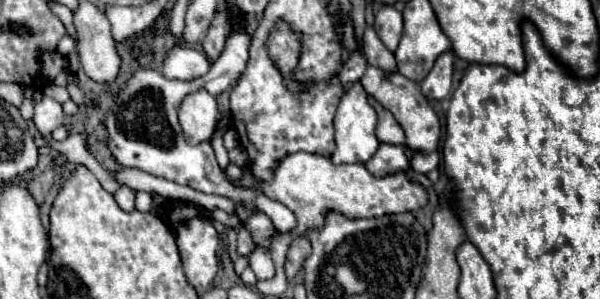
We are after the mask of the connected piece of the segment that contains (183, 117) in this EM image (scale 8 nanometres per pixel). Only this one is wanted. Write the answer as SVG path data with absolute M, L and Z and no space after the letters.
M204 89L186 95L178 111L180 127L190 145L210 141L212 133L216 131L218 117L220 117L220 111L216 107L216 97L212 97Z

